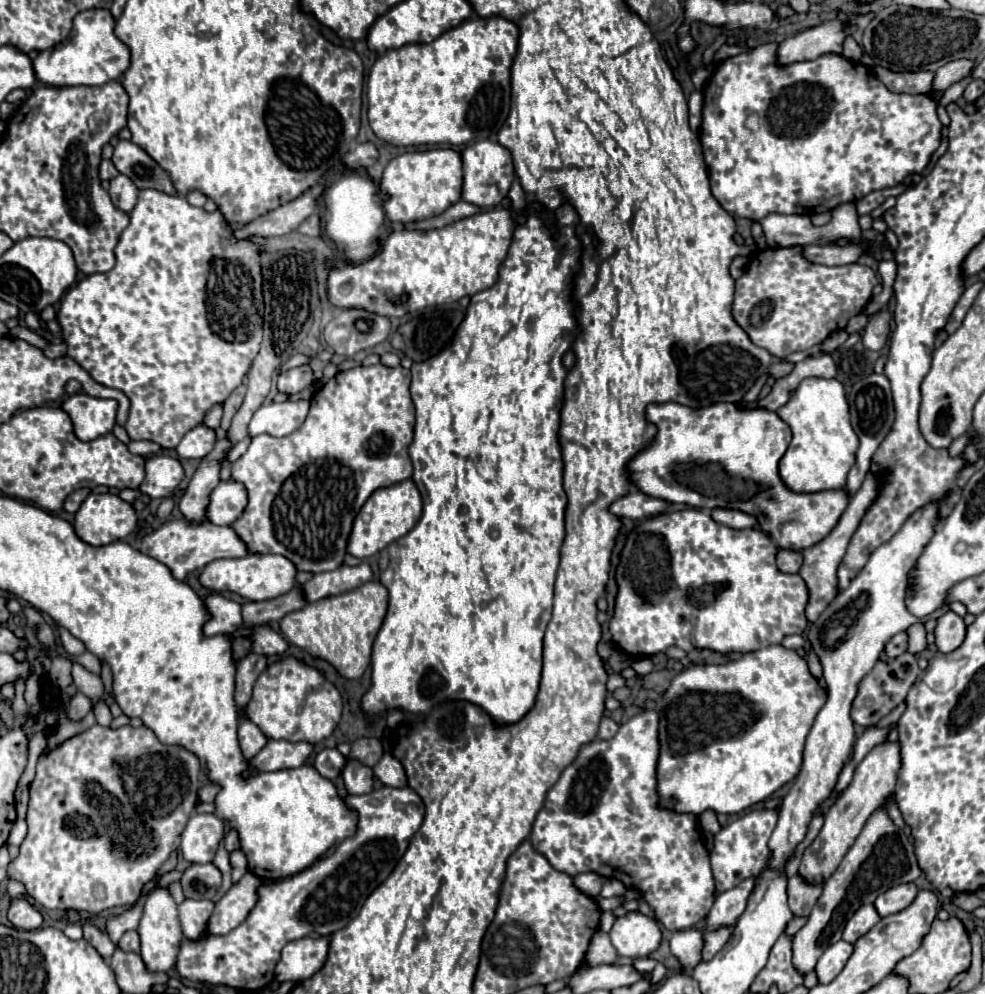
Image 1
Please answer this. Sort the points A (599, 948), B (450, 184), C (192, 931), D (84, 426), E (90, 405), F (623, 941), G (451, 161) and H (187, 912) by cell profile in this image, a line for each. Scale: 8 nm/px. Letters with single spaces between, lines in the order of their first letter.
A
B G
C H
D E
F

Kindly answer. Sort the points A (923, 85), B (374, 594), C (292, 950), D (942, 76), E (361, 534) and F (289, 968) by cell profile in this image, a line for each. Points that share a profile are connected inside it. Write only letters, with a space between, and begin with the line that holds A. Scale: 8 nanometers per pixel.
A
B
C F
D
E

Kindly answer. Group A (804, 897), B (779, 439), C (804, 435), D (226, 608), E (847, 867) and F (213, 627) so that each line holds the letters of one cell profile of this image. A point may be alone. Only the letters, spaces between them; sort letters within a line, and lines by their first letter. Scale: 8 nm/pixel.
A
B
C
D F
E

